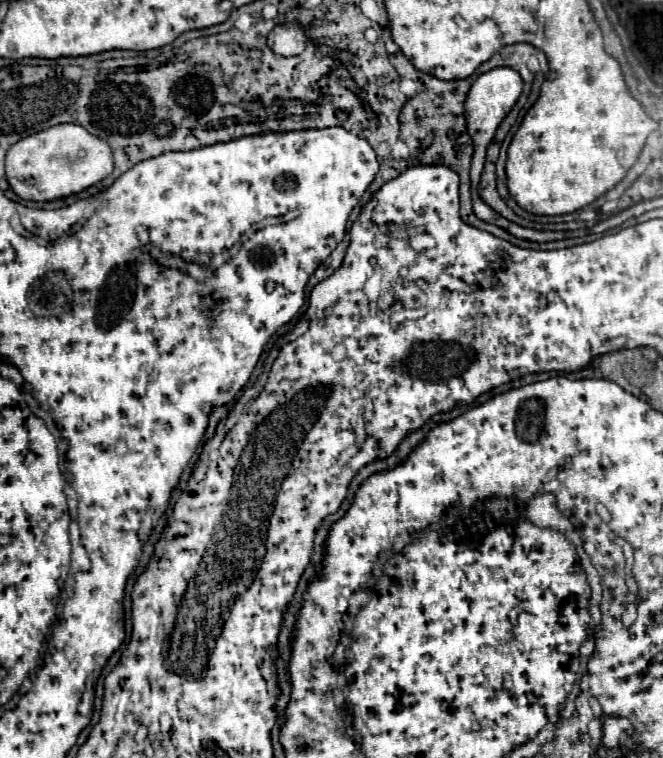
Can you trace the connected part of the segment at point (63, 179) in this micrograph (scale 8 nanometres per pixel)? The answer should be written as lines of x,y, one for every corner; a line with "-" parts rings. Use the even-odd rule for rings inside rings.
58,124
46,128
38,134
22,138
6,154
6,178
10,188
22,200
34,202
50,202
78,194
104,180
112,174
112,170
114,160
110,146
78,124

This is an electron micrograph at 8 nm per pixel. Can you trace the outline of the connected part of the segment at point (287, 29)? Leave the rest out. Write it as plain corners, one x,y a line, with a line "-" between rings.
284,22
276,24
268,34
268,48
280,56
296,56
308,44
308,30
300,26
300,22

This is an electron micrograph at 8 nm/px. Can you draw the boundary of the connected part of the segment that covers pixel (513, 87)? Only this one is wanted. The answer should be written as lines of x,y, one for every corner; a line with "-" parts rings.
494,68
482,76
478,76
478,80
472,84
464,110
466,110
466,122
468,122
468,134
474,140
474,156
472,156
472,170
470,170
470,178
472,178
472,202
474,202
474,214
488,222
488,224
496,224
498,214
478,196
478,182
480,182
480,174
484,168
484,156
486,156
486,146
492,142
496,128
500,126
500,122
504,120
504,116
512,110
512,106
516,104
518,96
522,92
522,78
514,68

